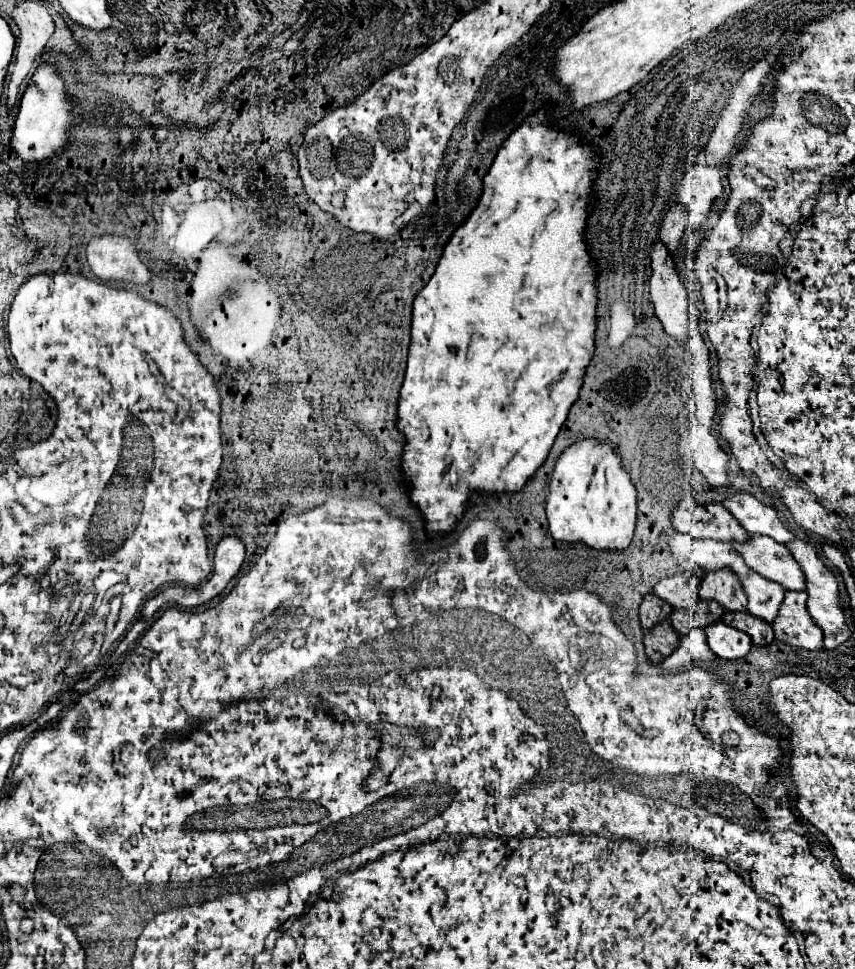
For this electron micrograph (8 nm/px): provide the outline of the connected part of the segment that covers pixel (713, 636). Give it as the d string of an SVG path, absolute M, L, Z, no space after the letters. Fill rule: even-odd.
M715 622L713 626L707 626L705 634L711 652L723 660L743 658L751 648L751 638L745 632L733 630L725 622Z

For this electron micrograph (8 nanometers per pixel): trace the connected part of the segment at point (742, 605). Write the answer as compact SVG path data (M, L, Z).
M727 568L705 574L699 588L699 598L715 600L729 612L743 612L747 608L747 596L739 584L739 578Z

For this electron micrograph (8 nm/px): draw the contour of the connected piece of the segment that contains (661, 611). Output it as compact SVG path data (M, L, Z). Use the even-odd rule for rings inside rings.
M647 594L641 602L639 608L639 622L643 630L649 630L653 626L657 626L659 622L669 620L673 608L667 602L661 602L661 598L657 598L655 594Z

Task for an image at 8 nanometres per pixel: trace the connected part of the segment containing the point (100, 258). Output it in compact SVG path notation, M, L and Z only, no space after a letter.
M97 236L87 246L87 260L93 274L103 280L133 282L137 286L149 284L151 274L139 260L135 246L123 236Z

